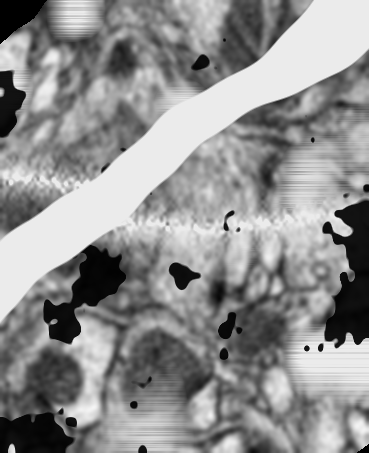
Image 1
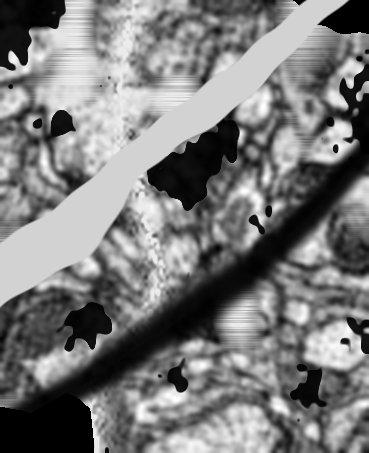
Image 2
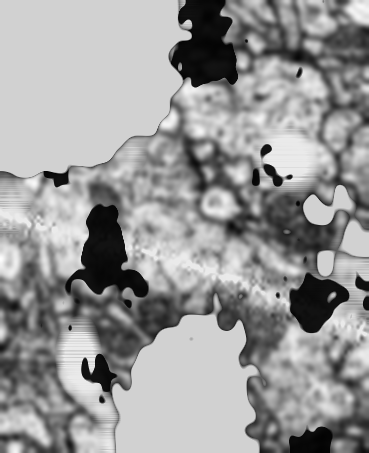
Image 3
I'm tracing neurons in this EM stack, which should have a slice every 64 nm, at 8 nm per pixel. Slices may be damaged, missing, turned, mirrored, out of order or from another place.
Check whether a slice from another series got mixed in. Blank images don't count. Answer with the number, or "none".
none

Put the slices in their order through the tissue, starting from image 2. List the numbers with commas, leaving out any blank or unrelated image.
2, 1, 3

